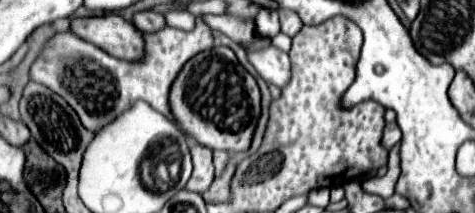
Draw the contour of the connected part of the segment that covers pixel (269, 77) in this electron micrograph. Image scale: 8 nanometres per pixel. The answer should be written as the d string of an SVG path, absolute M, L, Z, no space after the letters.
M269 45L263 51L249 53L249 63L257 69L257 73L271 85L283 89L291 77L291 61L289 55L279 51L277 47Z

